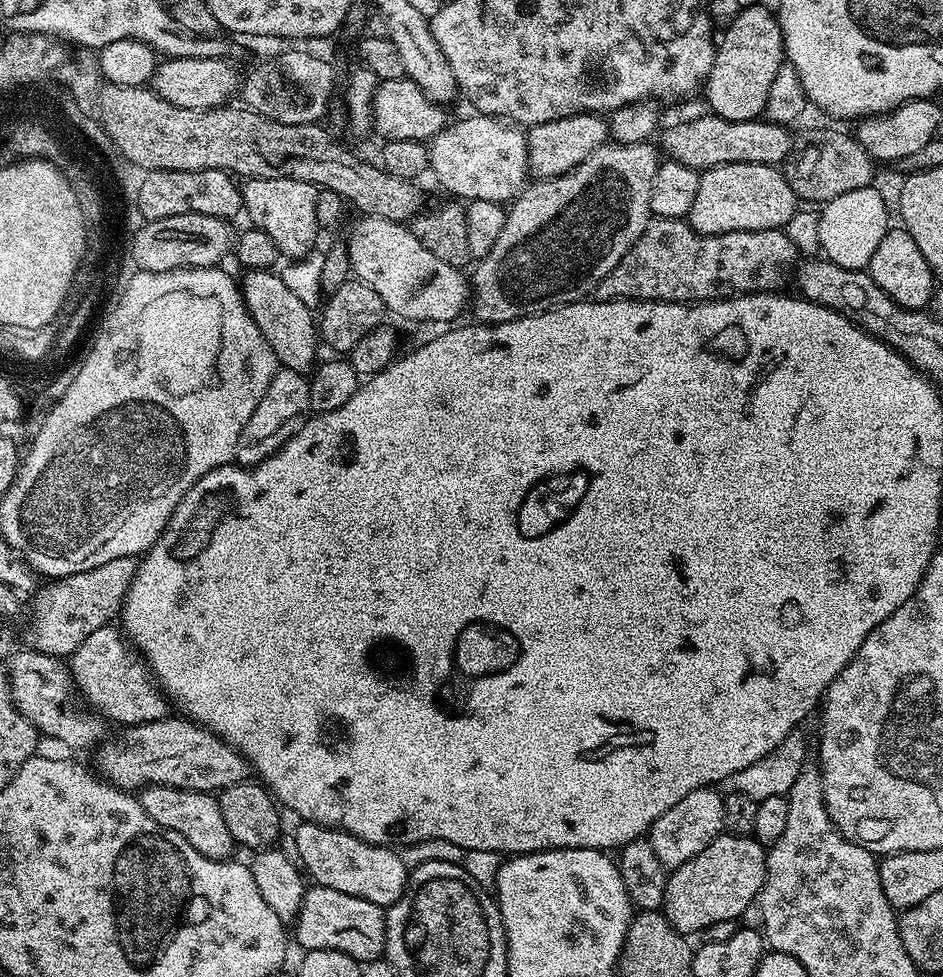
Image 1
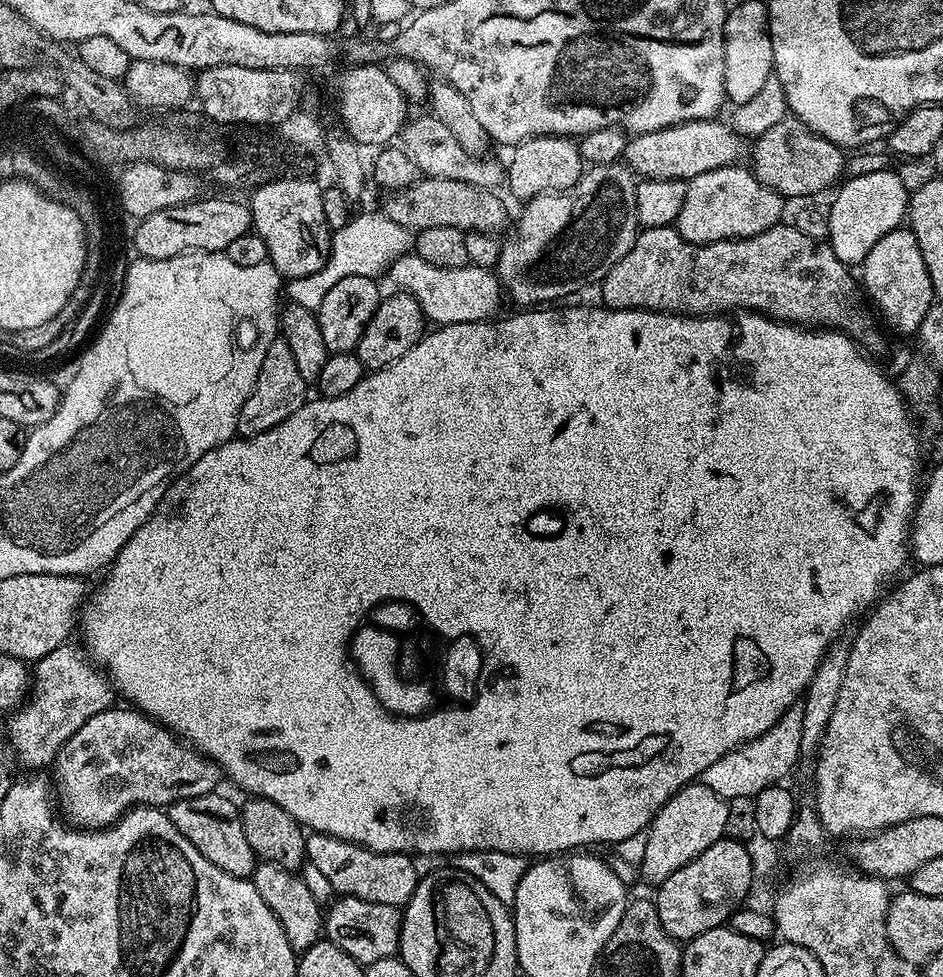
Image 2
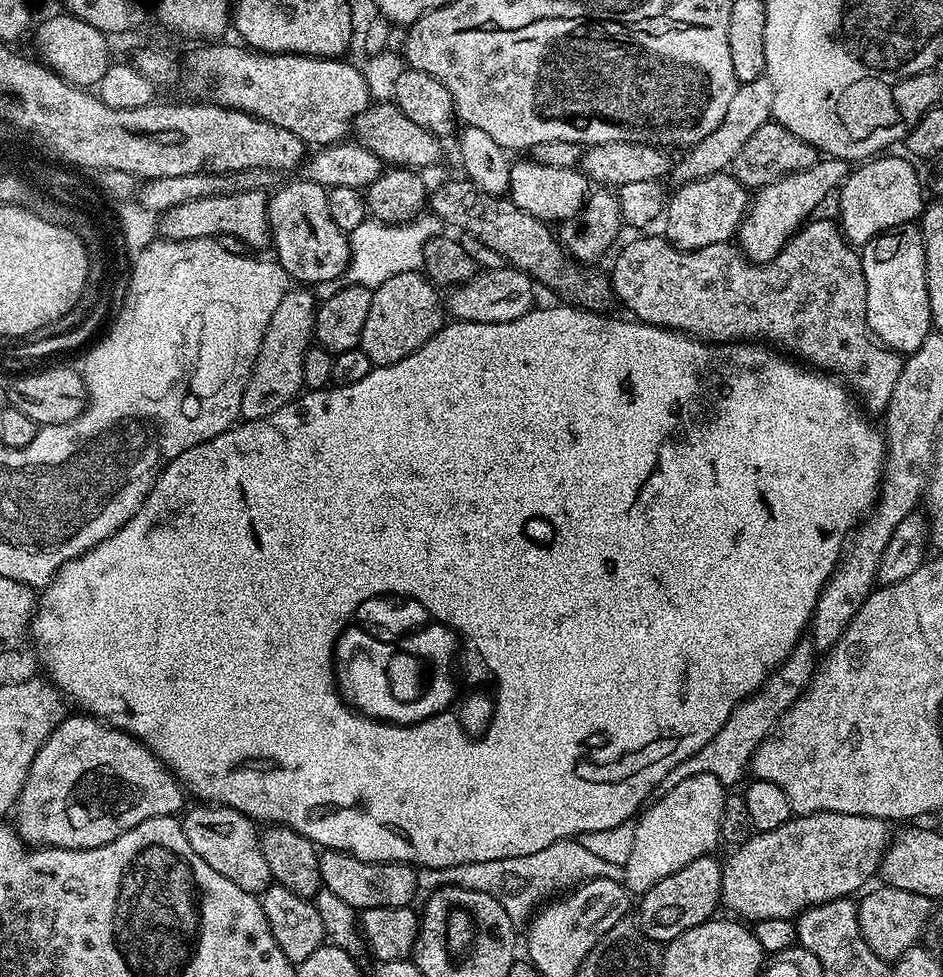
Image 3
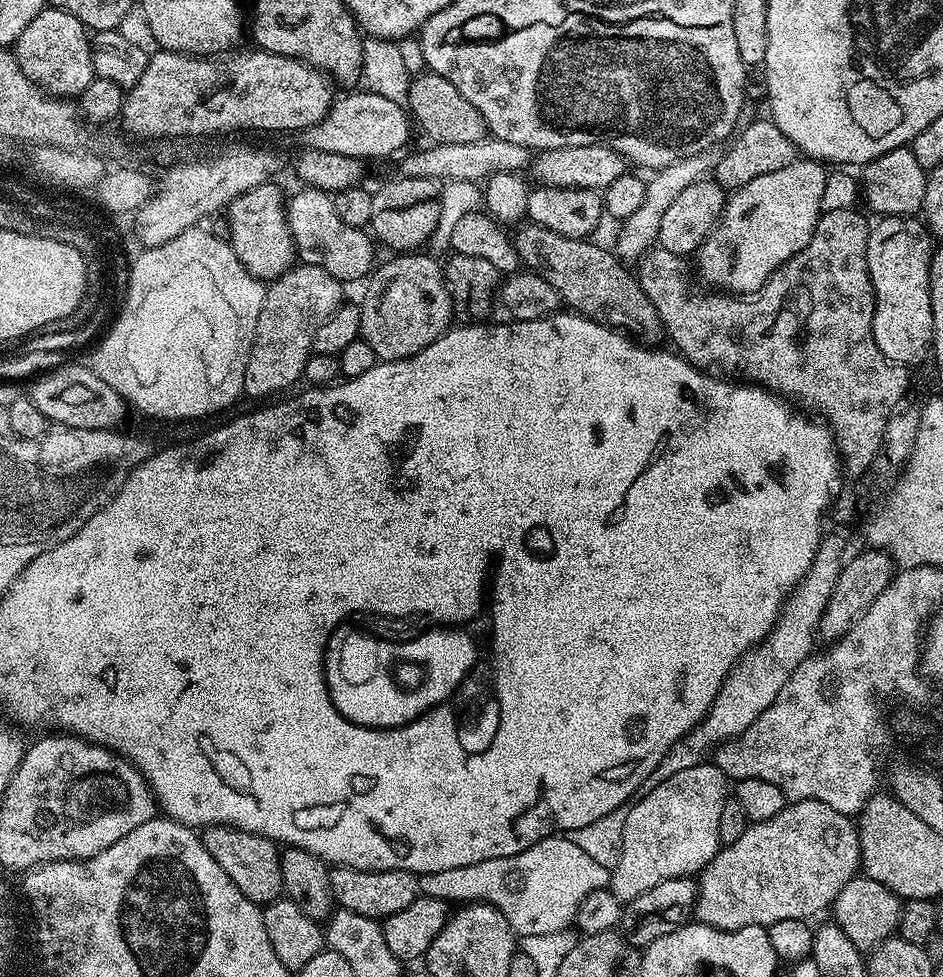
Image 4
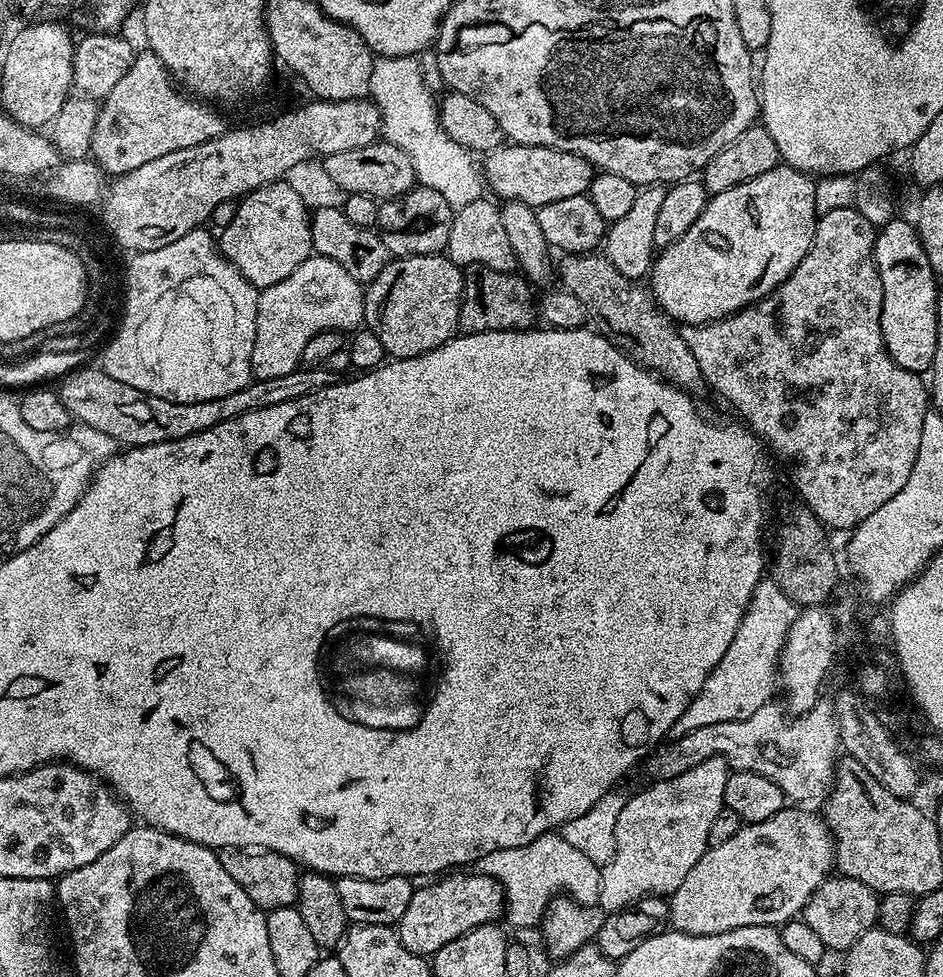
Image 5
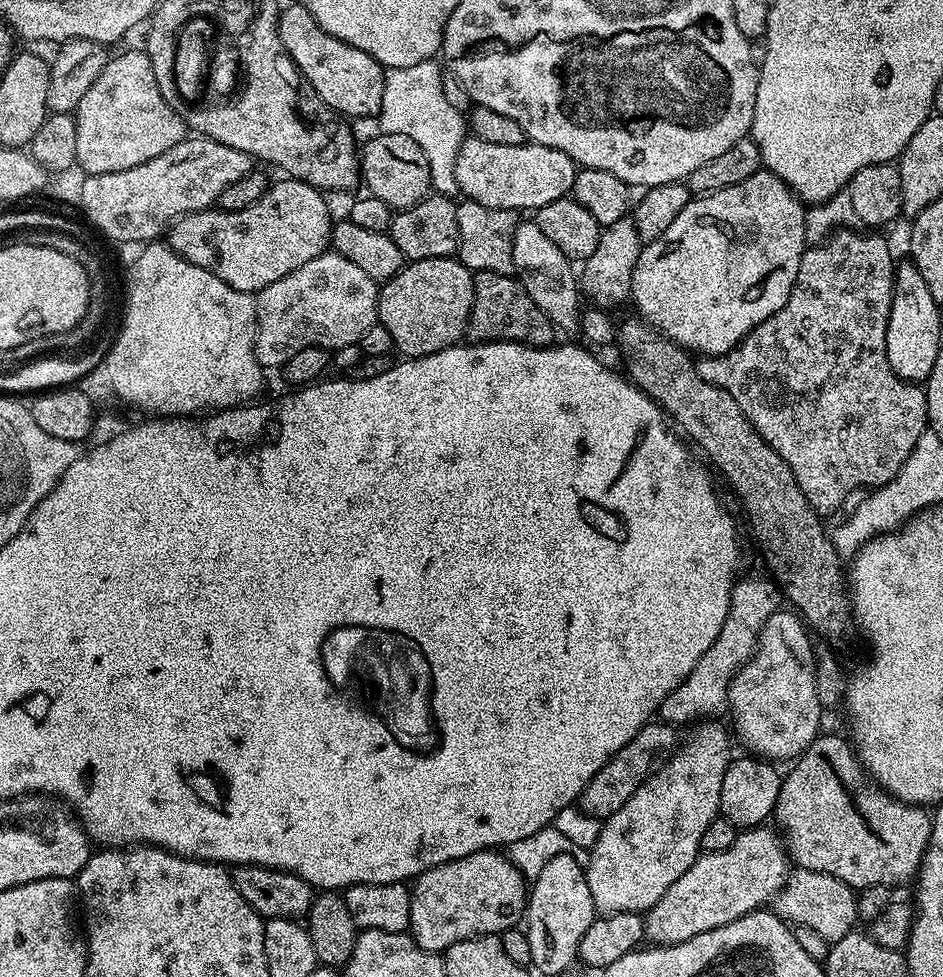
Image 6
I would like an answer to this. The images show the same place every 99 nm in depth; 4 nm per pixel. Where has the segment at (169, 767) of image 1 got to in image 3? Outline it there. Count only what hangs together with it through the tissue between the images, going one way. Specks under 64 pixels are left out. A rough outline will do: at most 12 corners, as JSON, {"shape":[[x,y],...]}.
{"shape":[[65,715],[14,809],[25,844],[106,846],[186,789],[141,740]]}

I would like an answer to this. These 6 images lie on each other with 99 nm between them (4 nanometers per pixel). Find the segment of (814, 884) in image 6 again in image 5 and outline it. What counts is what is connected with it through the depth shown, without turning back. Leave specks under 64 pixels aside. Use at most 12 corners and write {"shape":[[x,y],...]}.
{"shape":[[832,874],[802,919],[825,949],[847,952],[877,927],[880,896]]}

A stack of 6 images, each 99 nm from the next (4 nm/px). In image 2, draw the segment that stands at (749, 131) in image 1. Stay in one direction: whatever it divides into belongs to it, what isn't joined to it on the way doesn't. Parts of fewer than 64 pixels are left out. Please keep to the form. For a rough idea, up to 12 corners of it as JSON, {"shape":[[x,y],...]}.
{"shape":[[731,123],[635,133],[622,160],[646,180],[693,180],[746,156]]}

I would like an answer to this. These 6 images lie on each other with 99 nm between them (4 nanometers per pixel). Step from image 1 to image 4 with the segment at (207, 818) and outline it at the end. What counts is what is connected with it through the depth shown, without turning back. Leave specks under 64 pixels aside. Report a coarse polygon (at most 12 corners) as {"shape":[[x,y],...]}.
{"shape":[[209,824],[202,839],[258,905],[284,896],[276,841]]}

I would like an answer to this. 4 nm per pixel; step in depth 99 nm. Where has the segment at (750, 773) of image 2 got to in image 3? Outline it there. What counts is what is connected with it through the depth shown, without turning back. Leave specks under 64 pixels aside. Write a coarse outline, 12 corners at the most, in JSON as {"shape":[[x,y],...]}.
{"shape":[[802,638],[763,688],[739,704],[698,754],[664,779],[694,774],[732,786],[818,668]]}

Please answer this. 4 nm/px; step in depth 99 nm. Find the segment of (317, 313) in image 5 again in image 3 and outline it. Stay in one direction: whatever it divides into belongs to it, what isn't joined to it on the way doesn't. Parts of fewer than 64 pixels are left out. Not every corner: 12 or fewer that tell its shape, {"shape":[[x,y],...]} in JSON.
{"shape":[[285,294],[242,394],[241,421],[301,395],[318,300]]}

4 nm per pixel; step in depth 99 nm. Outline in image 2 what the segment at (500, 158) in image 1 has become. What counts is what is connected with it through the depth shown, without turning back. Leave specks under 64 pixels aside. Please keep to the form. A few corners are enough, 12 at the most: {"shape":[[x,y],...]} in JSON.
{"shape":[[438,117],[409,119],[402,147],[425,177],[495,189],[502,164],[462,148]]}

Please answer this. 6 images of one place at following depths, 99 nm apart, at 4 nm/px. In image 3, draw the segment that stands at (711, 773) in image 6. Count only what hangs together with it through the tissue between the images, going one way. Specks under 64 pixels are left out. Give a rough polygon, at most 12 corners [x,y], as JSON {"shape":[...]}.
{"shape":[[694,774],[634,824],[623,883],[648,892],[721,843],[726,786]]}

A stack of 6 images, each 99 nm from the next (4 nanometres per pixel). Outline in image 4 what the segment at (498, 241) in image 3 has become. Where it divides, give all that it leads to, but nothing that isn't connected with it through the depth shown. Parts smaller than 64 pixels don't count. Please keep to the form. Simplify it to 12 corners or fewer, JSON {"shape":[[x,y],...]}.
{"shape":[[531,222],[521,265],[571,311],[645,346],[664,327],[615,251]]}

